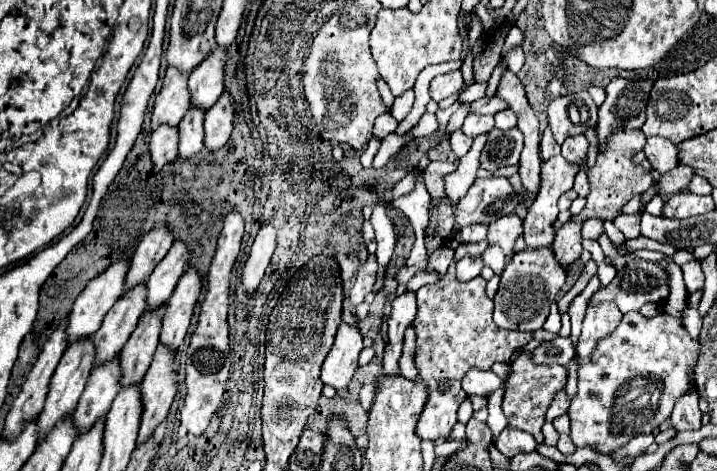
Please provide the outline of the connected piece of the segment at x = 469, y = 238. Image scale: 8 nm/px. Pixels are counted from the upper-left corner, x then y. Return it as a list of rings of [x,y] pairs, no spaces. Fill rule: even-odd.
[[[471,224],[469,228],[463,228],[461,230],[461,244],[481,242],[481,240],[485,240],[485,234],[487,234],[485,224]]]

